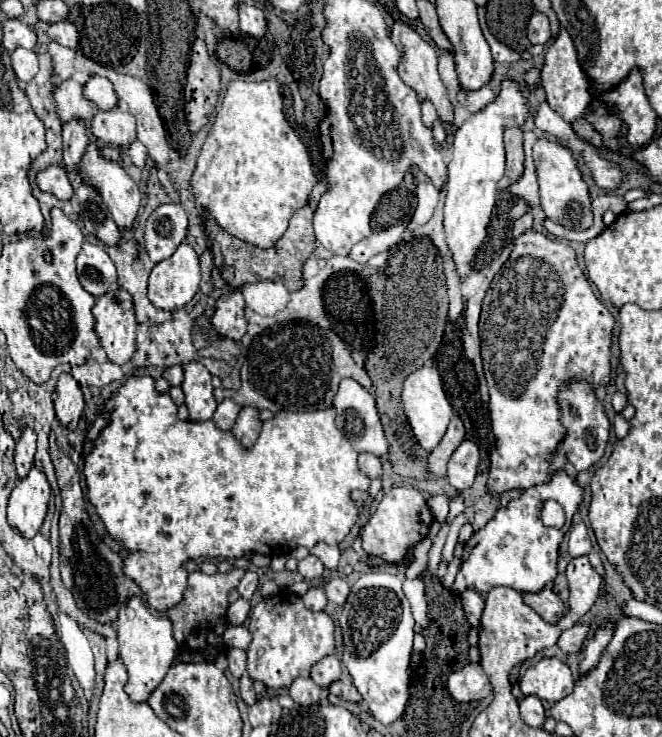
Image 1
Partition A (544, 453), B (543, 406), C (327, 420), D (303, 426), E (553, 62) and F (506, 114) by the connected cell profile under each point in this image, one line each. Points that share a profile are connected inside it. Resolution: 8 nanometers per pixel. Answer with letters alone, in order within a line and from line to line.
A B
C D
E
F

